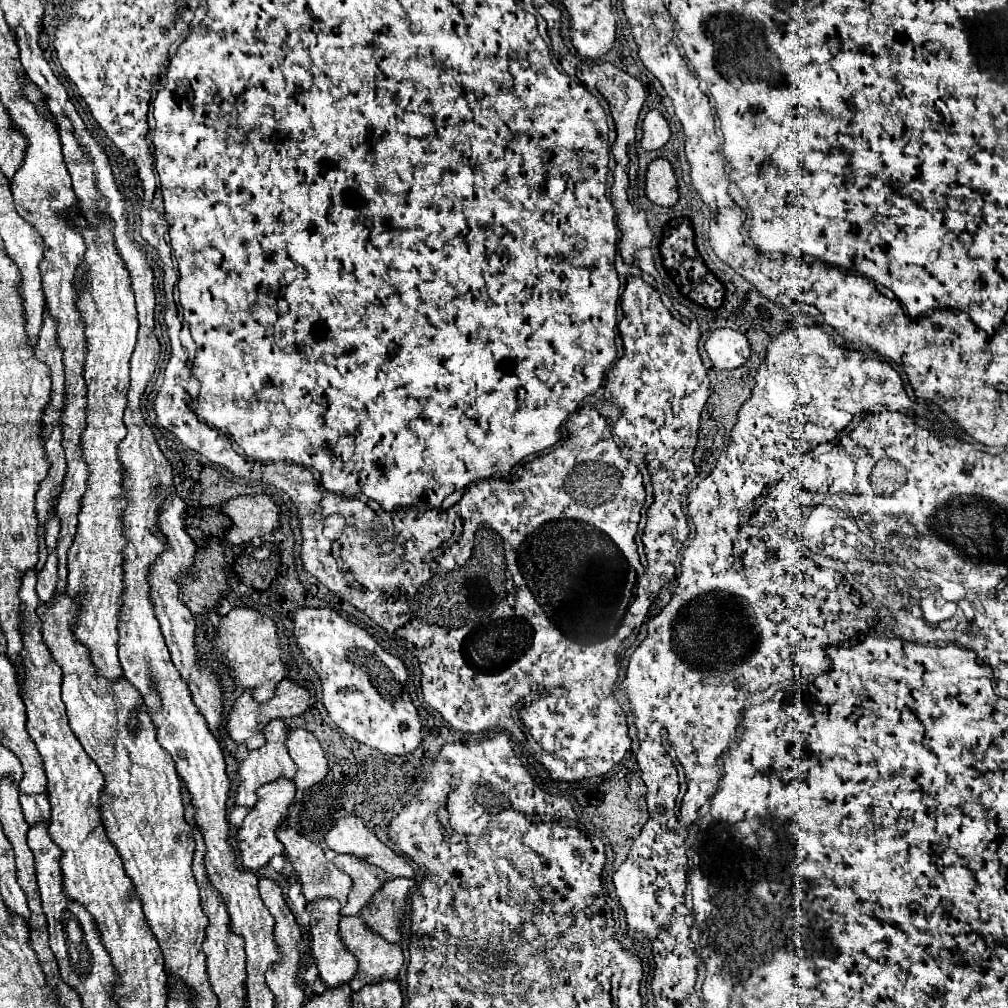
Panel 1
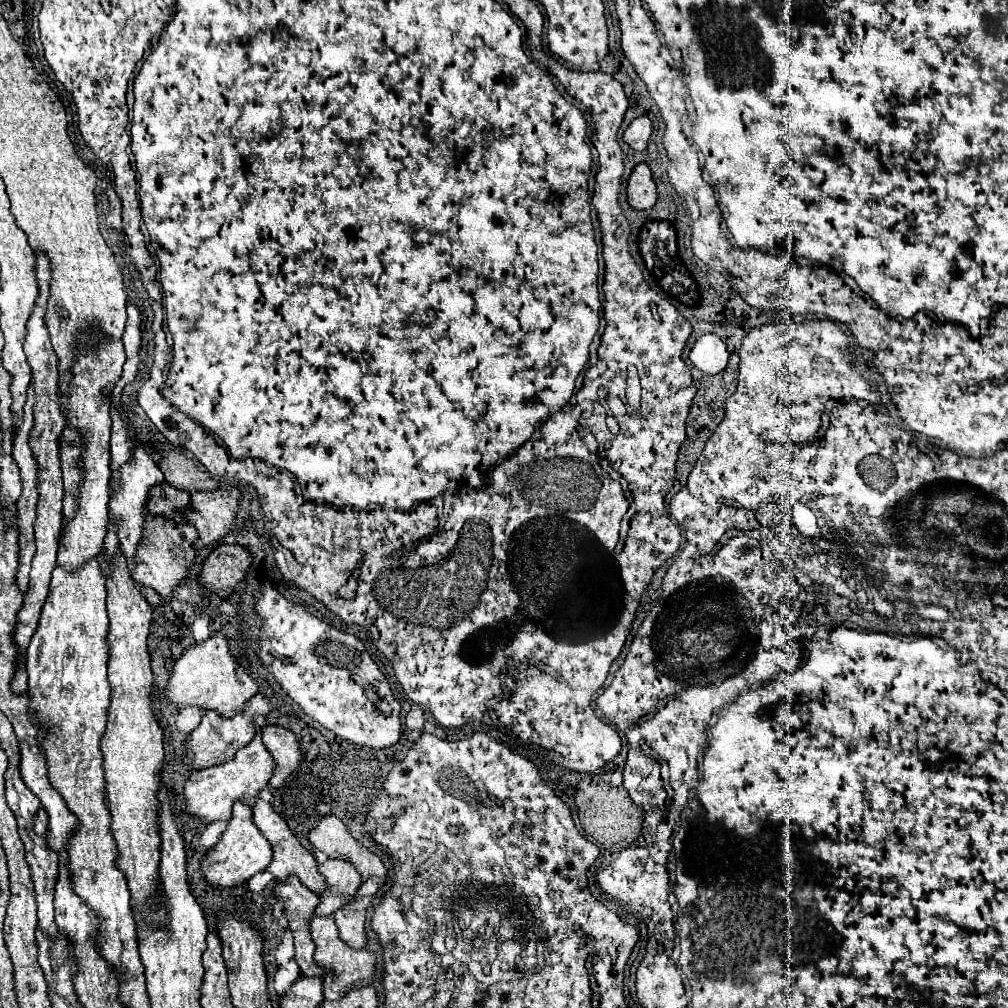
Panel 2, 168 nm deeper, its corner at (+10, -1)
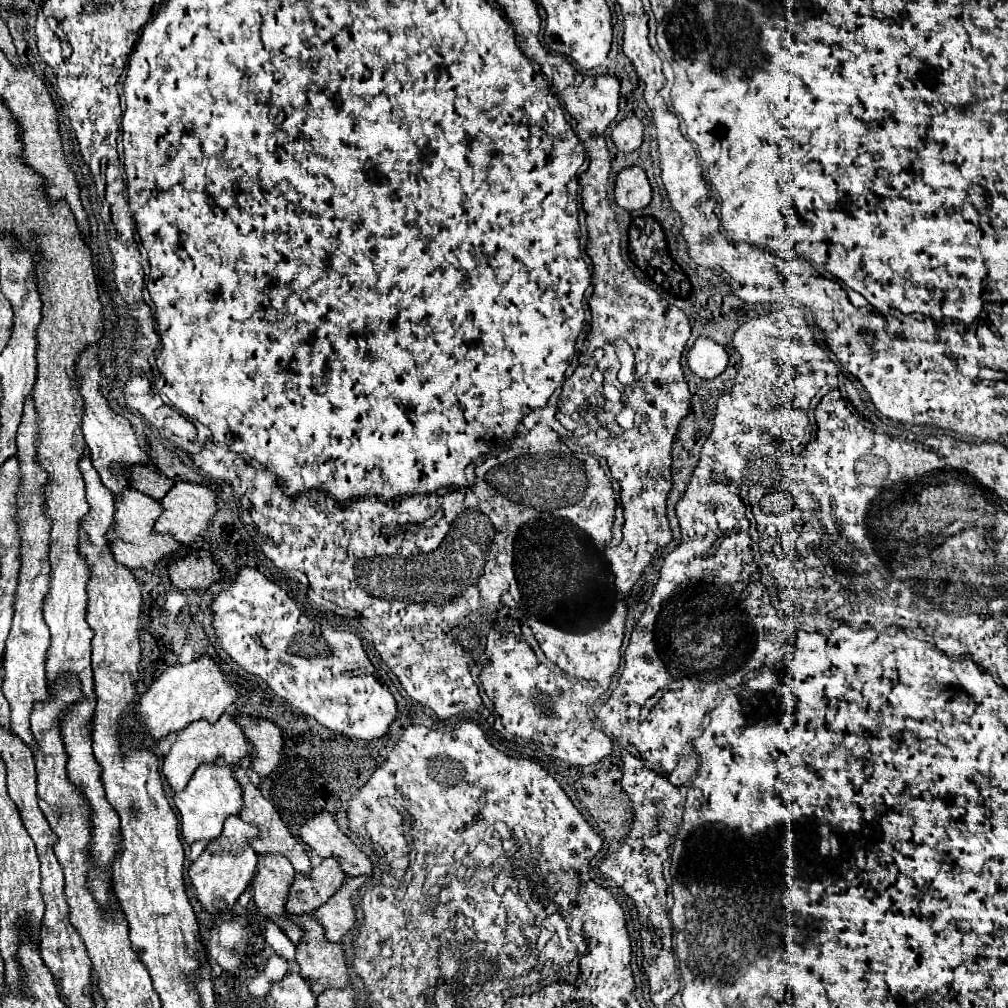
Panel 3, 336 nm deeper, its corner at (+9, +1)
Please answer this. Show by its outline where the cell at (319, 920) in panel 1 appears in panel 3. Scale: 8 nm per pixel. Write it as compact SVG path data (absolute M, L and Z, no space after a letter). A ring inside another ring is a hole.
M259 855L257 871L253 881L249 883L249 891L253 893L253 903L269 921L279 925L287 937L297 945L301 939L301 927L289 921L285 913L285 899L289 893L289 885L293 883L295 869L281 855Z

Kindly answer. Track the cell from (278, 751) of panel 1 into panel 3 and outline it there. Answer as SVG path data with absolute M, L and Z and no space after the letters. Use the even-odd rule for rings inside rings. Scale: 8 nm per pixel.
M201 765L187 787L173 795L173 803L181 815L181 833L185 841L191 845L195 841L211 841L223 831L223 823L231 815L239 815L241 801L241 785L235 781L233 771L237 765Z

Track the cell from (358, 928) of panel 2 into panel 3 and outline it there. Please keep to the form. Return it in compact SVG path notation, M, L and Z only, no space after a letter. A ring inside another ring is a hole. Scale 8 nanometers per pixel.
M347 877L341 885L341 889L329 899L329 903L321 905L313 917L321 927L325 929L327 941L337 943L345 933L349 933L355 925L355 909L351 903L351 897L369 881L369 877Z

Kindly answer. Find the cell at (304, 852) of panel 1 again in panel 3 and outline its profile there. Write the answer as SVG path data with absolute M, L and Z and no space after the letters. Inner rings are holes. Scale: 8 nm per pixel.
M237 767L237 769L235 769L235 779L239 781L239 785L241 785L241 789L243 789L243 809L241 809L239 817L241 817L245 823L255 825L255 827L259 829L259 837L255 837L255 839L249 841L251 847L253 847L257 853L279 853L279 855L285 855L285 857L291 861L291 865L295 867L295 871L299 871L299 873L309 873L309 871L311 871L309 855L307 855L307 851L303 849L303 845L289 833L289 829L287 829L287 825L281 821L277 809L275 809L267 799L263 799L263 795L259 793L259 789L249 781L247 771L245 771L243 767Z

